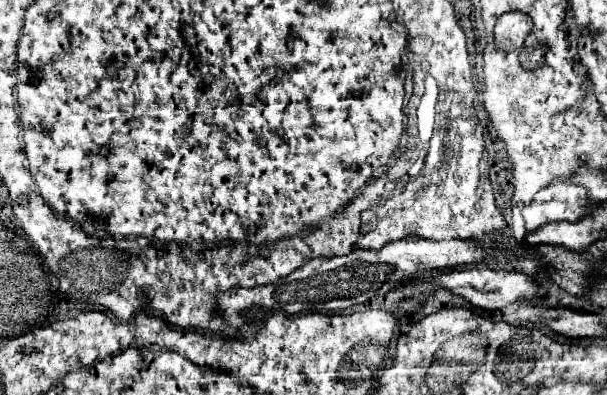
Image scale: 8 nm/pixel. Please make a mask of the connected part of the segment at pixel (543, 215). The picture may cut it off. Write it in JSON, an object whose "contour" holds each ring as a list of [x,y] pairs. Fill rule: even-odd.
{"contour":[[[553,182],[535,194],[535,200],[523,208],[525,230],[531,234],[551,222],[579,222],[591,214],[591,200],[583,186]]]}

